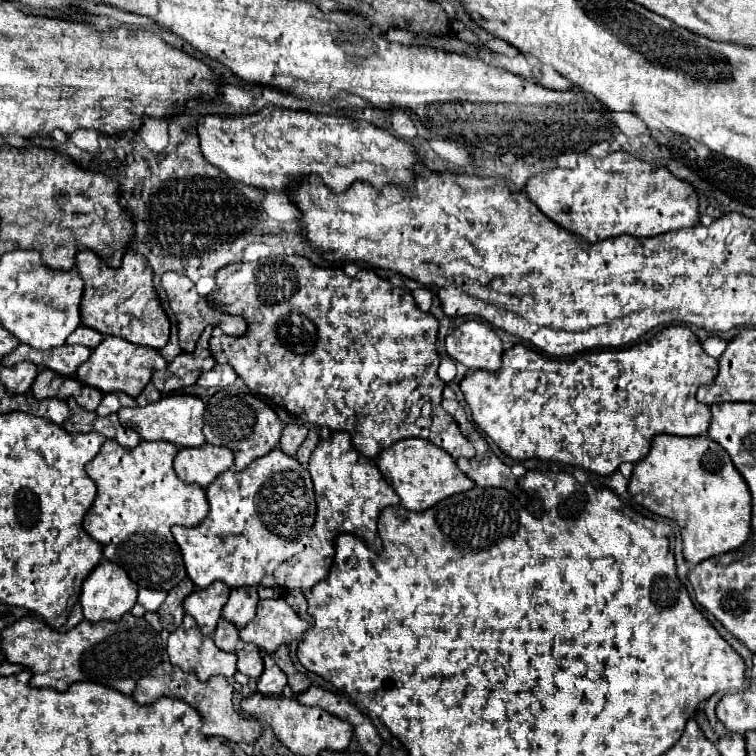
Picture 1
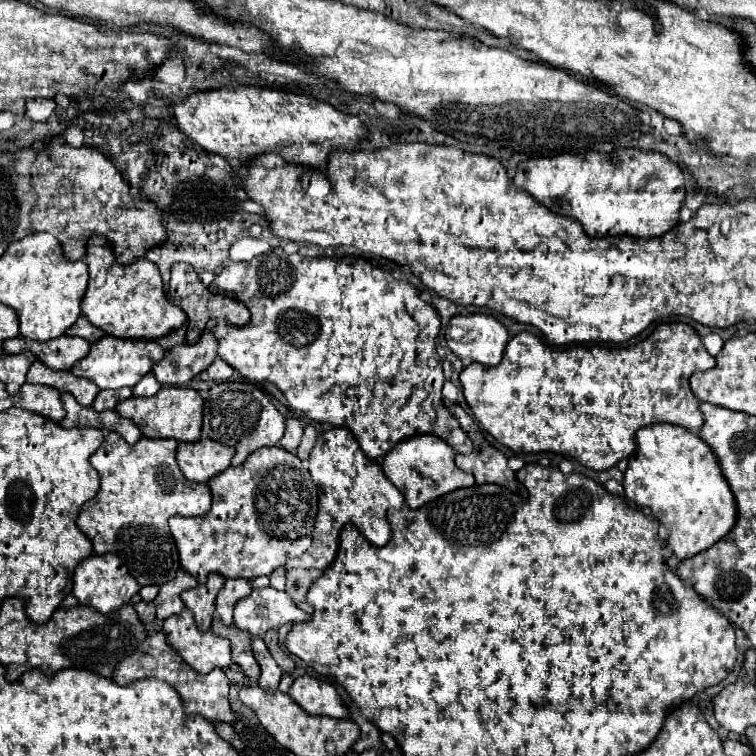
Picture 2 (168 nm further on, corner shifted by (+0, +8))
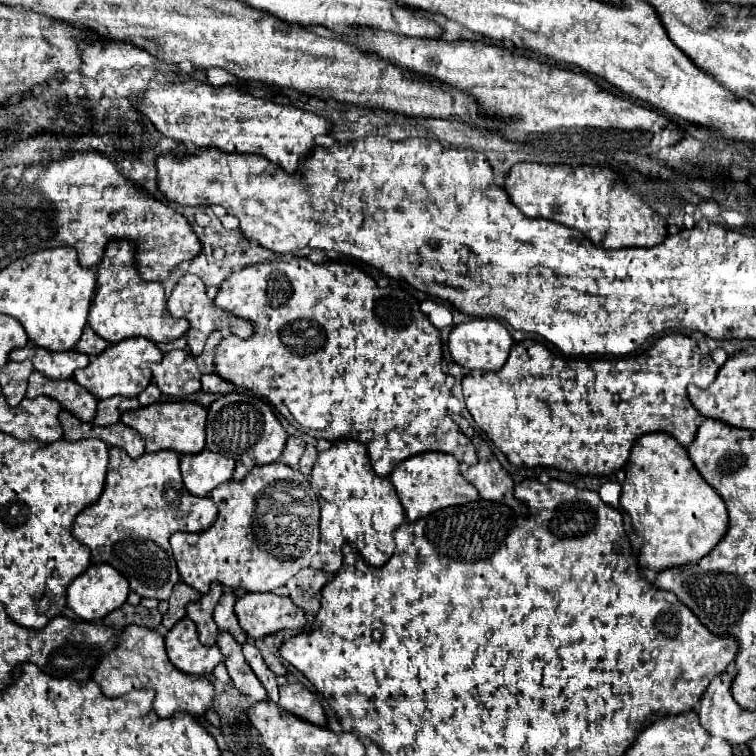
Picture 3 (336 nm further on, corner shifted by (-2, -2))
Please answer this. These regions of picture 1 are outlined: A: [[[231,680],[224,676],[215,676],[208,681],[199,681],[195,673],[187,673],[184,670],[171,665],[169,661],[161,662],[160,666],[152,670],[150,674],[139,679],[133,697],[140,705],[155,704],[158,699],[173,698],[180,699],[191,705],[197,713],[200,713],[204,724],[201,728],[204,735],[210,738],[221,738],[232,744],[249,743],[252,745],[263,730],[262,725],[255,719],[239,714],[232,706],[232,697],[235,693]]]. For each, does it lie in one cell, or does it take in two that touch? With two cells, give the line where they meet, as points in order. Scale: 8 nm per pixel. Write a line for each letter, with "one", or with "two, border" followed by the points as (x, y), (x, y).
A: one

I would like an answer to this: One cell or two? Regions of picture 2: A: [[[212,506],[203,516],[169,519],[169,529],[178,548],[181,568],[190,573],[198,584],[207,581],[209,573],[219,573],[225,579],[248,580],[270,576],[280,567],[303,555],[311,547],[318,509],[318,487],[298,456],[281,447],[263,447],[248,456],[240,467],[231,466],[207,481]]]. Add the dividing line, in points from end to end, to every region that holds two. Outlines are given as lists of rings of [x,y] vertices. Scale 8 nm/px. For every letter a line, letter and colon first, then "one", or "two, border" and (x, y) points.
A: one

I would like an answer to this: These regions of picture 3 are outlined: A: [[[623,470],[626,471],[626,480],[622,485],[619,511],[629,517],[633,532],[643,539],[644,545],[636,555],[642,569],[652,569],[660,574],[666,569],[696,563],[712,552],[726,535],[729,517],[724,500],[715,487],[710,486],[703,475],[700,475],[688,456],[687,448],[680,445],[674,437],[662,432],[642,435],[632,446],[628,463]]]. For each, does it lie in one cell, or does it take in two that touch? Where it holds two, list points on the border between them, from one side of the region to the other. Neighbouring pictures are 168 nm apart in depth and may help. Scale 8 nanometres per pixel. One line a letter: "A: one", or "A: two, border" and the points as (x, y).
A: one

